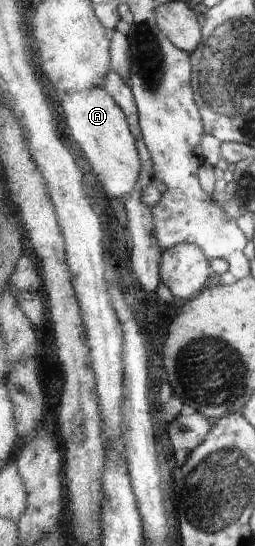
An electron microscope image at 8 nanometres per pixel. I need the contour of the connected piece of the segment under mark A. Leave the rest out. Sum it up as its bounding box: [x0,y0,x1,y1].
[62,85,143,198]

